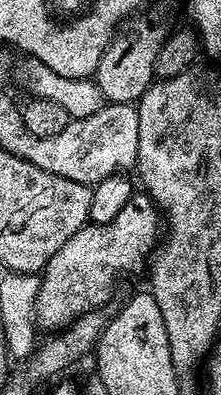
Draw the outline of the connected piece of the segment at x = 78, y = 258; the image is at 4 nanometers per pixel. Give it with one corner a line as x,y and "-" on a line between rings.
143,192
132,193
125,208
104,226
88,224
73,232
73,236
53,252
46,270
42,271
35,301
36,327
40,331
62,332
82,314
103,308
122,274
135,274
148,265
160,234
159,208

